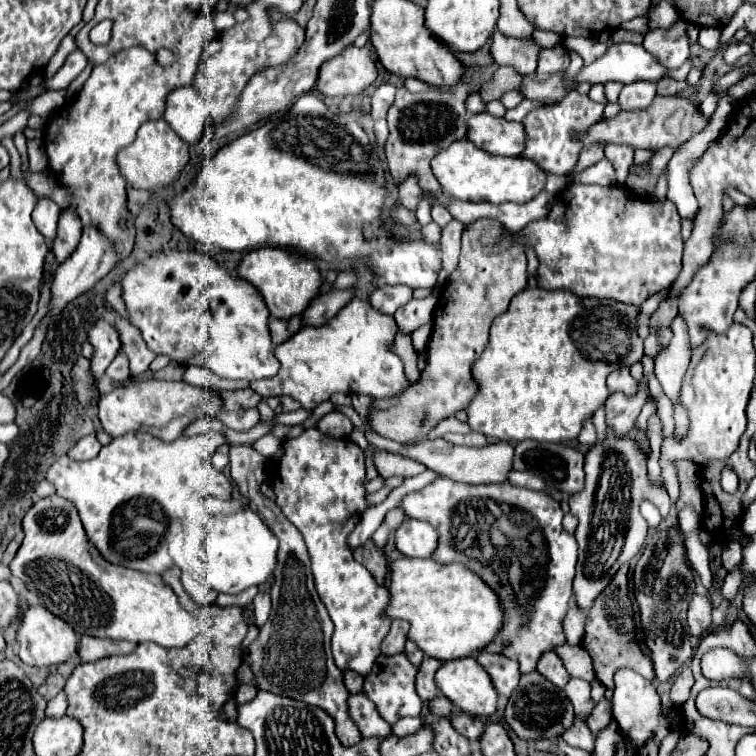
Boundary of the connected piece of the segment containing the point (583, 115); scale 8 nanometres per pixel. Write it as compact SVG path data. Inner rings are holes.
M566 95L562 103L550 105L550 107L540 107L536 113L528 113L524 117L524 127L528 133L526 141L526 151L524 155L528 159L534 159L542 169L554 175L570 175L578 163L578 155L582 151L582 141L580 137L594 125L598 123L604 115L604 105L598 105L590 99L578 99L584 95Z

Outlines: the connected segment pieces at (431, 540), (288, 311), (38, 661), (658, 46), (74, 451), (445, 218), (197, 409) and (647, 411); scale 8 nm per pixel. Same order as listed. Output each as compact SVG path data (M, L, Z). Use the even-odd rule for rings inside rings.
M406 519L396 531L396 547L406 557L432 557L438 547L438 531L426 521Z
M262 247L262 249L254 249L246 253L238 267L238 275L248 279L250 283L254 283L260 289L270 313L280 319L302 315L306 307L310 305L310 301L320 293L320 287L324 283L320 269L314 265L312 259L308 259L302 253L300 257L290 255L282 247Z
M42 605L28 607L28 611L22 615L16 639L20 643L18 657L26 665L32 665L32 667L54 667L54 665L60 665L60 663L66 663L66 661L78 657L80 639L74 633L74 629L66 621L62 621L56 615L52 615L50 611L46 611Z
M678 21L670 29L656 29L646 33L644 49L666 69L678 69L690 55L690 41L686 37L686 23Z
M92 433L92 435L86 435L86 437L82 437L72 449L70 449L70 457L72 459L76 459L76 461L86 461L86 459L92 459L92 457L96 457L98 453L100 453L100 443L98 443L98 439L96 439L96 435Z
M434 205L434 207L432 207L432 219L434 219L440 227L444 227L444 225L448 225L448 223L452 221L452 215L450 215L450 211L448 211L444 205Z
M130 381L114 387L110 393L100 395L98 399L98 419L102 429L112 437L120 437L126 431L146 431L162 441L174 441L194 419L214 417L220 409L222 399L218 399L218 393L210 395L204 389L184 381Z
M652 397L652 401L650 401L650 403L646 403L646 405L642 407L642 413L640 413L640 417L638 417L636 427L638 427L638 429L646 429L646 421L648 421L648 417L650 417L650 415L654 415L654 413L656 413L656 409L658 409L658 399L656 399L656 397Z

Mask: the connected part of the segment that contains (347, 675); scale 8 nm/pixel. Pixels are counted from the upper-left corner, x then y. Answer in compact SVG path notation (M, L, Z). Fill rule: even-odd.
M344 671L344 683L346 683L350 693L360 693L362 691L362 681L364 681L362 675L358 675L354 671Z

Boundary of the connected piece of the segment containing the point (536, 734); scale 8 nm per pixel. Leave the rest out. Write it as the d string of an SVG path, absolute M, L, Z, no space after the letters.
M532 671L532 673L522 675L520 687L516 687L514 693L510 695L508 705L506 705L506 721L514 729L514 733L526 741L554 739L572 725L574 707L562 689L558 689L538 671Z

